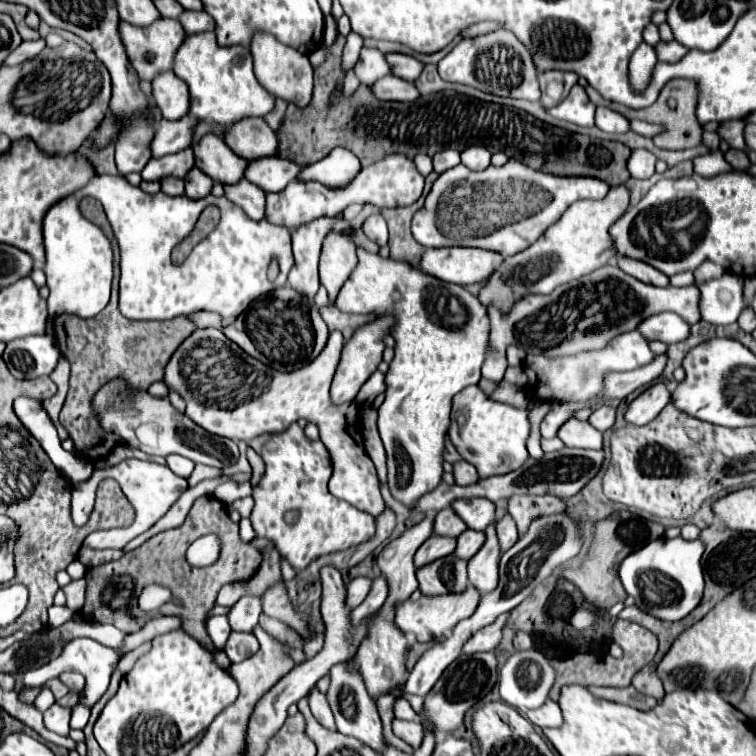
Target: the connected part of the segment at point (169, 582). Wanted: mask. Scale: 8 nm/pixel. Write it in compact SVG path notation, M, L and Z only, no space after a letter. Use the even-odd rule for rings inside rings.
M204 495L194 501L192 509L186 515L186 521L180 527L150 537L146 543L126 553L118 561L88 568L85 574L86 601L84 607L80 609L80 615L90 615L94 623L112 623L116 629L124 633L134 633L146 625L146 613L136 607L136 597L146 585L158 583L168 587L172 592L172 599L160 607L160 615L182 617L182 629L212 651L214 645L206 635L205 626L212 601L216 599L222 585L252 577L258 571L260 563L262 553L240 539L238 523L230 521L226 507L218 499ZM206 533L216 533L220 537L222 541L220 559L204 569L196 569L192 565L188 569L184 553L192 541Z

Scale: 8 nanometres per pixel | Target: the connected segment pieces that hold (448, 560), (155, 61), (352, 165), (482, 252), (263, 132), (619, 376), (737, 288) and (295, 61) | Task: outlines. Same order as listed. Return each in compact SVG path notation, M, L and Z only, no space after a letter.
M446 555L440 557L416 571L416 579L420 583L420 591L424 595L442 595L442 593L460 593L466 589L466 561L460 557Z
M158 17L152 25L148 27L138 27L126 21L120 21L118 25L118 33L126 51L126 57L130 61L130 67L138 73L140 79L152 81L154 75L162 73L162 71L170 71L172 69L172 61L174 61L174 53L178 49L178 45L182 45L186 33L182 31L182 25L178 19L168 19L168 17Z
M344 147L332 149L324 159L304 167L298 173L298 181L318 181L328 189L342 189L352 183L360 173L360 161Z
M440 247L426 249L420 269L434 273L442 281L456 285L472 285L486 281L494 269L504 261L502 253L478 247Z
M244 117L222 135L226 145L246 161L276 155L276 133L260 117Z
M666 353L656 355L648 365L642 365L634 371L626 371L626 373L608 373L606 375L606 389L604 395L606 397L614 397L614 399L624 399L626 395L630 395L634 389L652 383L654 379L658 379L662 375L666 367Z
M724 273L706 291L706 283L700 289L700 311L702 319L714 325L730 325L738 319L740 311L746 307L743 299L743 278L732 273Z
M266 33L254 35L250 51L254 57L254 73L256 73L258 81L264 85L264 89L268 89L268 93L272 93L274 97L280 97L288 103L294 103L300 109L304 109L310 103L310 99L312 99L312 65L306 55L302 55L300 51L296 51L288 45L282 45L280 41L276 41L274 37L270 37Z

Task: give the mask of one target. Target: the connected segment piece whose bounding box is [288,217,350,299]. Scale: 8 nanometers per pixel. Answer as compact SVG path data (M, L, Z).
M316 219L306 225L300 225L292 229L292 249L294 249L294 267L290 269L288 275L288 285L292 289L298 289L306 299L314 299L320 281L318 281L318 257L322 249L322 241L326 233L336 231L340 233L346 229L350 223L340 219Z

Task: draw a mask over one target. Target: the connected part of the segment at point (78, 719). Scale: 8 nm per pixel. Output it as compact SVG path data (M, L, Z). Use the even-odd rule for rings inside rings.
M76 705L72 708L72 715L70 719L71 729L84 729L90 717L90 709L86 709L84 705Z

